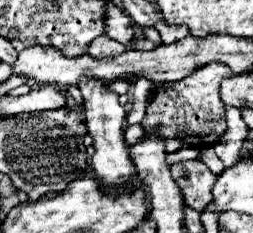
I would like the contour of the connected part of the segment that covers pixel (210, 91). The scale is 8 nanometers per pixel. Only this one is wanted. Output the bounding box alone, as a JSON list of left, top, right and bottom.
[141,64,233,148]

